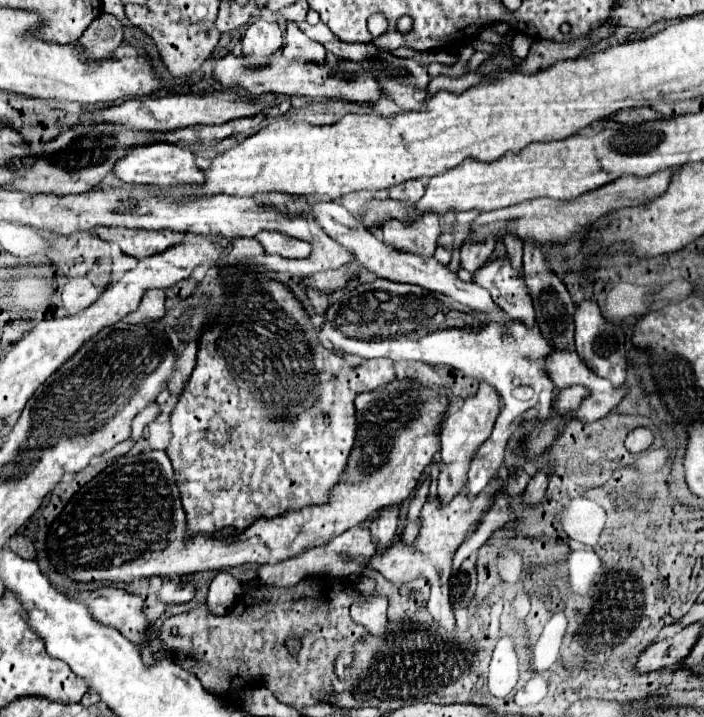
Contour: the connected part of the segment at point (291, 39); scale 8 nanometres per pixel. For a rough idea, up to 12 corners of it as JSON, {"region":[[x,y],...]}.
{"region":[[288,22],[286,58],[324,66],[324,46]]}

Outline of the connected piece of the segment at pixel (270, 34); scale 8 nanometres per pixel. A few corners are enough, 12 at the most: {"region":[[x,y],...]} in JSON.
{"region":[[258,16],[242,36],[242,52],[262,64],[284,46],[276,22]]}

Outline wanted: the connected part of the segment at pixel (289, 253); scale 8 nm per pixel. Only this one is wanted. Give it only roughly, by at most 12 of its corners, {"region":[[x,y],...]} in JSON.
{"region":[[260,232],[266,254],[308,258],[310,244],[284,232]]}

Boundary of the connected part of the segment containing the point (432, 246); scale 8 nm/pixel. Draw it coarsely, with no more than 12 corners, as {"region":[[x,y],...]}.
{"region":[[426,214],[414,224],[390,220],[382,226],[386,244],[430,258],[440,220]]}

